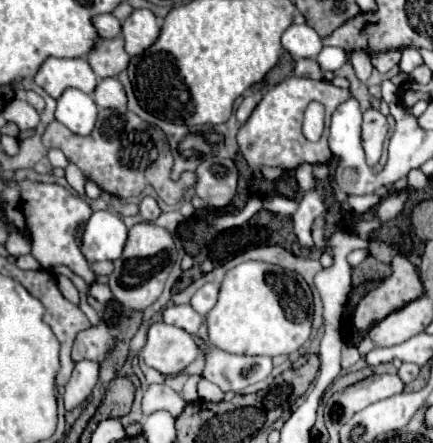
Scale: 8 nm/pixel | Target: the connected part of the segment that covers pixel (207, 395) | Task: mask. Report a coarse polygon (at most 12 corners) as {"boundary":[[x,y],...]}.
{"boundary":[[200,381],[198,393],[204,401],[222,401],[224,393],[210,381]]}

